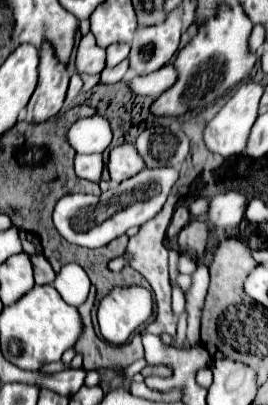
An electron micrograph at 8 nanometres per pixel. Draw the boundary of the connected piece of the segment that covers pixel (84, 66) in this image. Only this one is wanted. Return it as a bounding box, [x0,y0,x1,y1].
[76,33,104,75]

